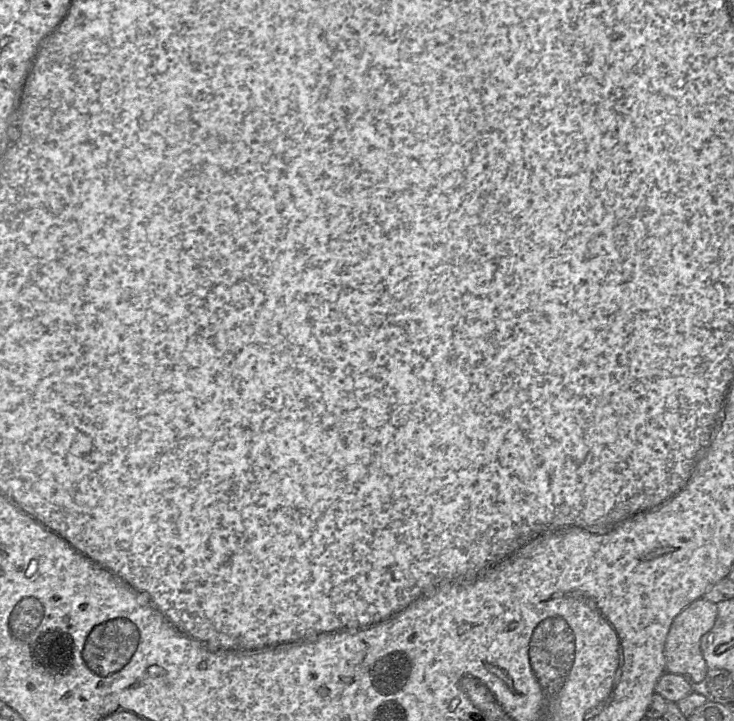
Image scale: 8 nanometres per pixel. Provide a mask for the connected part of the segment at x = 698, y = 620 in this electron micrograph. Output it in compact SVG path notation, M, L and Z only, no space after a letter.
M701 598L692 602L675 617L665 644L666 672L691 678L696 683L705 679L707 665L701 651L701 638L713 628L717 615L717 605Z

